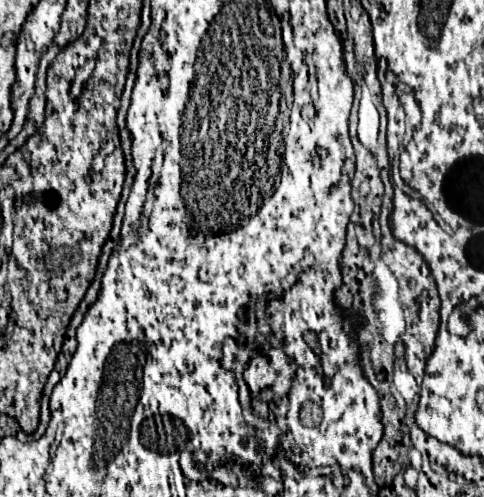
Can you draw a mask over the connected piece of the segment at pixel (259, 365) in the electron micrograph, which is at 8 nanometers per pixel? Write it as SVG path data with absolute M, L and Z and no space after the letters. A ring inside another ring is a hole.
M254 356L246 368L246 382L250 386L250 390L256 394L258 390L270 386L274 382L274 370L270 366L270 362L266 362L266 358L262 356Z

